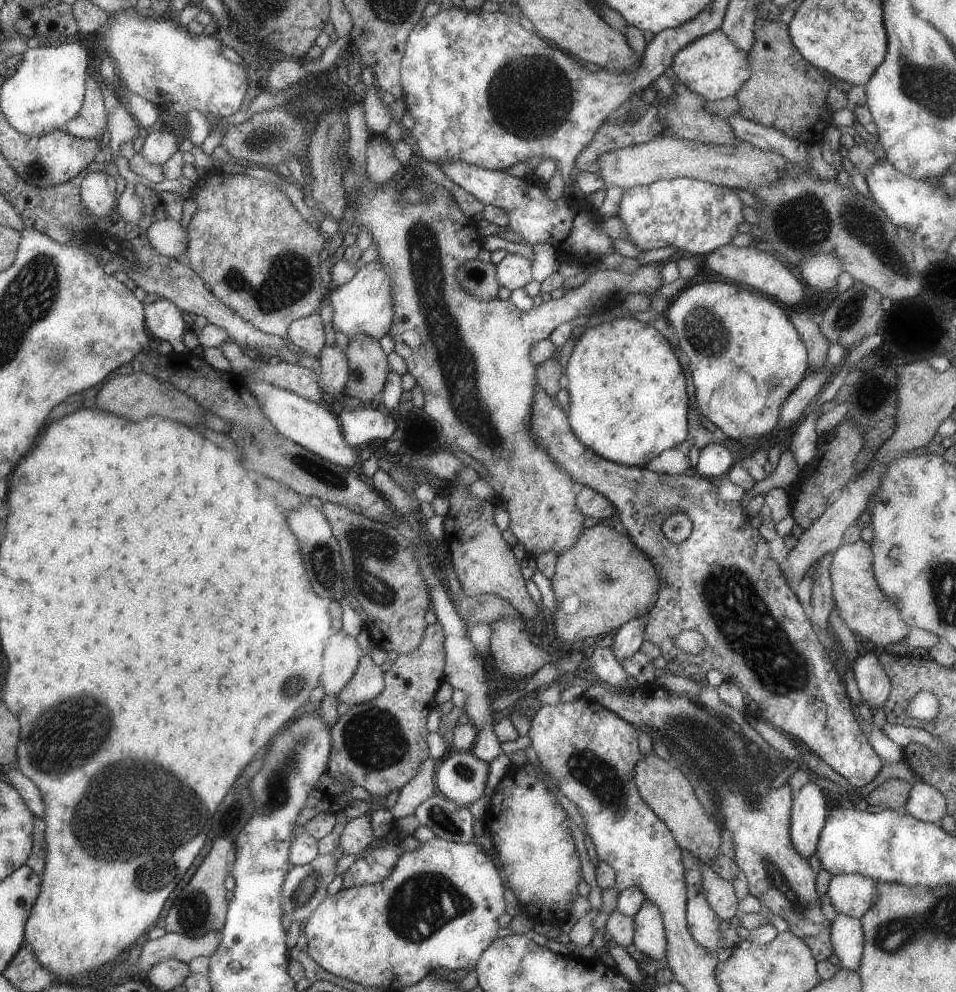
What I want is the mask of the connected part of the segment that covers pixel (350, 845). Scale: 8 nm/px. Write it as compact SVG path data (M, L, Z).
M373 812L349 820L339 835L339 846L344 855L362 854L375 840L371 825Z

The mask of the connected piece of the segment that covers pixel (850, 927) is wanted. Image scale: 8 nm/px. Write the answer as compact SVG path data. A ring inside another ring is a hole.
M837 913L832 923L832 944L841 968L857 971L862 966L866 944L861 920Z

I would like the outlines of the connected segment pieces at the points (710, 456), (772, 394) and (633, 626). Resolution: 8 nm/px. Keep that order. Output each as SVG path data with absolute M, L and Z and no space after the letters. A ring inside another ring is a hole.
M712 442L700 449L697 463L698 474L707 479L726 476L733 468L734 458L730 450L720 442ZM731 468L731 469L730 469Z
M704 282L702 284L694 284L688 288L684 288L678 293L672 302L668 305L664 312L668 324L672 324L672 328L676 330L678 336L678 344L682 348L682 352L688 356L690 360L690 370L692 370L692 380L694 380L695 396L697 400L698 411L702 416L710 420L717 428L719 433L724 437L734 438L734 440L742 440L742 438L750 438L750 436L760 436L768 434L779 424L779 414L782 412L784 401L794 392L799 386L799 382L804 378L804 372L808 368L808 357L806 354L805 342L803 338L798 336L796 328L792 326L792 322L788 320L788 316L784 314L784 310L774 304L768 298L758 298L762 296L761 292L750 292L746 288L740 288L738 284L732 282Z
M650 608L639 614L638 617L631 618L630 621L624 623L616 632L611 646L620 664L628 657L631 657L642 646L642 642L645 640L644 631L649 610Z

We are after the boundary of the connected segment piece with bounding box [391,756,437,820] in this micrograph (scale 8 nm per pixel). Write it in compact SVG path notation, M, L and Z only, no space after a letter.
M428 756L427 760L423 762L419 773L412 778L412 782L407 782L399 792L396 804L391 809L396 820L405 816L414 814L414 811L427 798L430 798L437 792L435 783L436 761Z

